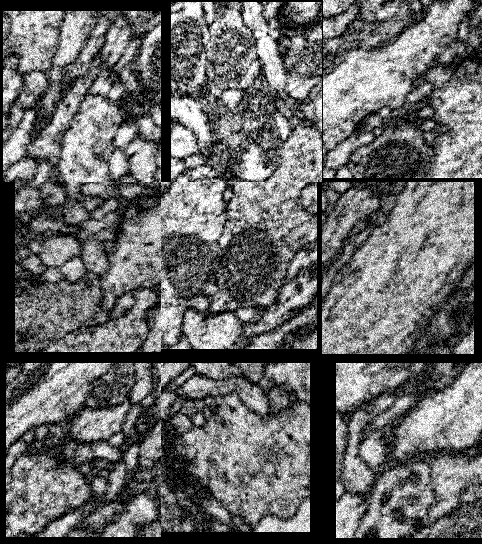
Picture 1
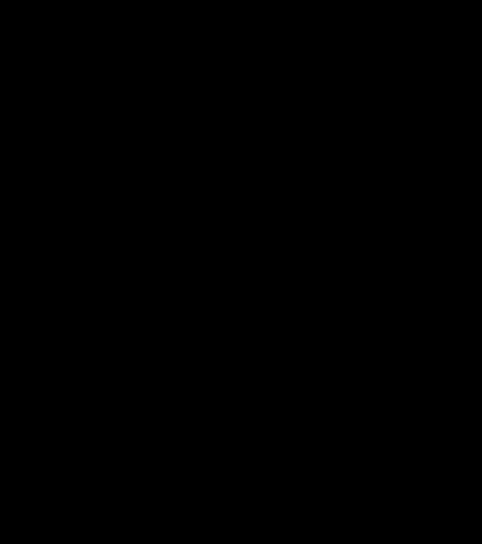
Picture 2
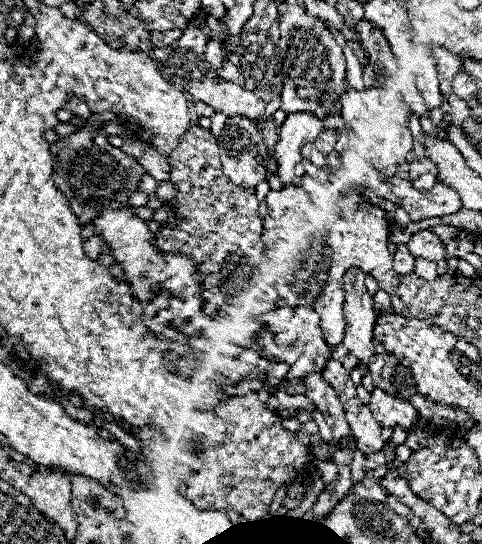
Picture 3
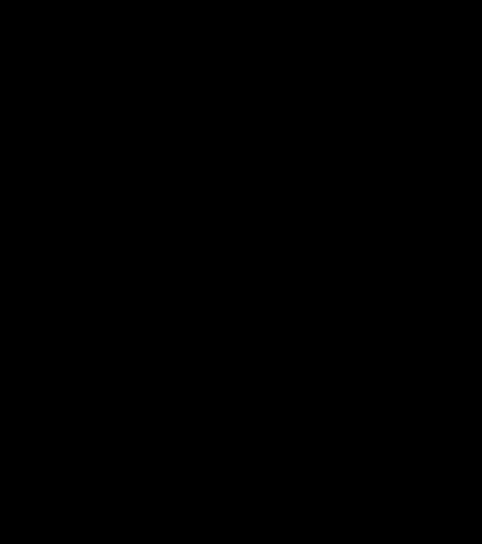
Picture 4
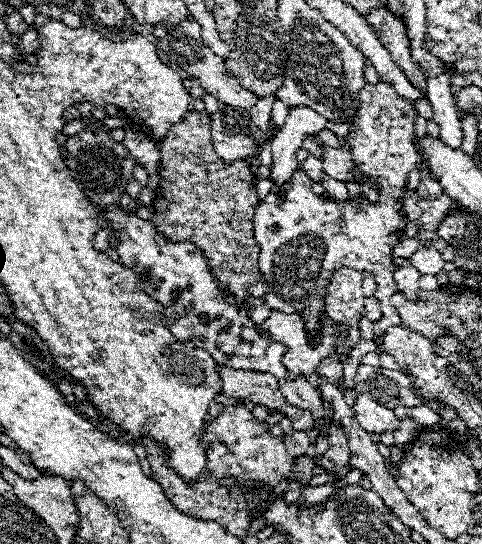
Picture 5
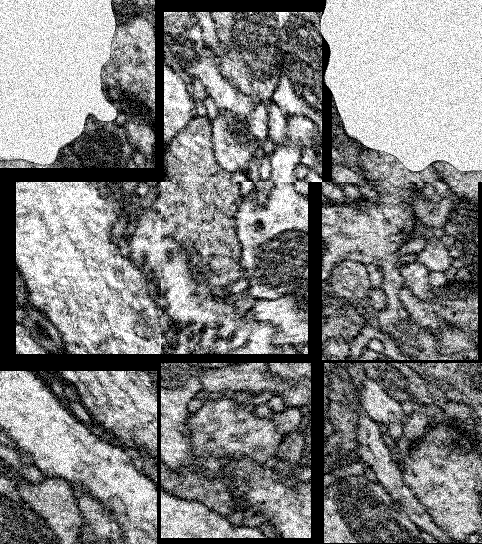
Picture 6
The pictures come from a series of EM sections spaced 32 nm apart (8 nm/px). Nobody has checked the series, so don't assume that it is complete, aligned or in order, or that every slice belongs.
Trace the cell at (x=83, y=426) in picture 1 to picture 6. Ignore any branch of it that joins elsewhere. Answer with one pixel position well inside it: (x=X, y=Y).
(x=380, y=408)

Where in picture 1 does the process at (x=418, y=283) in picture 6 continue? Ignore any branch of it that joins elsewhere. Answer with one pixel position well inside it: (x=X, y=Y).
(x=93, y=253)

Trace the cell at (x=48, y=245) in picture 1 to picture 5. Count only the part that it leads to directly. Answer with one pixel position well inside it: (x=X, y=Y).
(x=429, y=260)

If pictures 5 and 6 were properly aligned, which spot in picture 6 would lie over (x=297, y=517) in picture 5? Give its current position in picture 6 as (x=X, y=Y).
(x=284, y=496)

